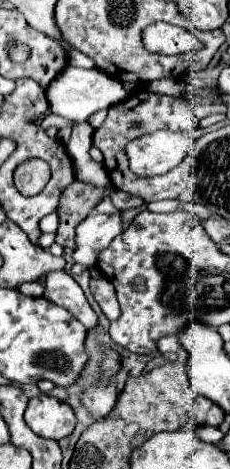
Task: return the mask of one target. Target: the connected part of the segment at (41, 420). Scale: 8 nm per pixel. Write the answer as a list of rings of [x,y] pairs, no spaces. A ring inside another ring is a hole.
[[[41,394],[29,400],[25,410],[25,422],[37,436],[61,440],[73,432],[77,420],[67,402]]]

